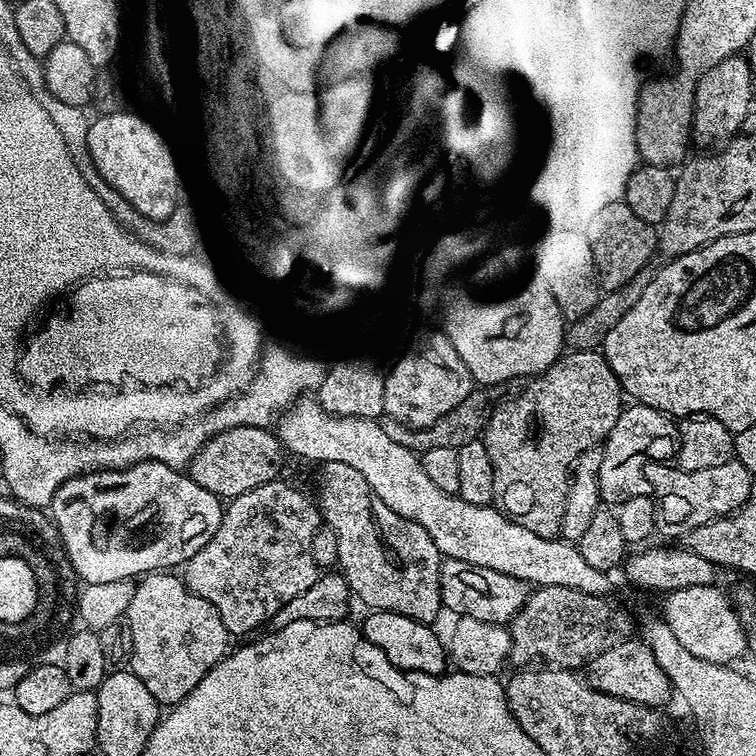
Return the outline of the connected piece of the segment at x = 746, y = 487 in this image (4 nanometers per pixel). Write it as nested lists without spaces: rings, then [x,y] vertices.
[[[733,458],[711,470],[682,470],[668,462],[653,462],[644,468],[644,476],[652,484],[656,502],[656,527],[659,535],[687,537],[698,526],[720,520],[740,511],[754,491],[754,474]]]

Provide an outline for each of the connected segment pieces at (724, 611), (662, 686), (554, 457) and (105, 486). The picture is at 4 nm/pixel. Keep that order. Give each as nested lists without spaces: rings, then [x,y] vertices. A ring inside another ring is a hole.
[[[717,585],[686,586],[682,590],[674,590],[663,597],[664,610],[662,617],[674,630],[674,638],[690,650],[698,658],[706,662],[714,662],[721,666],[731,665],[746,652],[744,625],[736,616],[736,609],[729,597],[724,596]]]
[[[639,638],[623,640],[618,642],[618,646],[612,646],[610,650],[598,654],[598,658],[594,658],[587,665],[586,679],[599,692],[629,700],[642,708],[663,709],[663,704],[674,696],[673,686],[654,658],[650,646],[646,646]]]
[[[600,350],[569,351],[543,378],[533,379],[529,384],[532,385],[517,400],[510,401],[505,408],[489,415],[482,440],[488,445],[496,471],[498,504],[504,515],[518,526],[526,526],[526,530],[534,534],[556,538],[560,536],[560,523],[564,518],[564,508],[568,505],[570,477],[576,461],[608,439],[626,400],[614,370]]]
[[[148,460],[132,465],[129,468],[88,472],[84,475],[71,477],[52,496],[50,519],[56,526],[59,543],[62,545],[63,552],[67,556],[69,563],[72,564],[75,575],[84,584],[93,584],[94,582],[132,580],[133,578],[140,578],[145,574],[161,570],[179,569],[181,566],[187,564],[190,558],[194,558],[194,554],[198,554],[198,550],[202,550],[202,546],[206,546],[206,542],[210,542],[210,538],[214,538],[214,534],[224,517],[224,509],[225,505],[222,503],[220,497],[210,494],[210,490],[202,490],[202,486],[198,486],[198,482],[194,482],[191,476],[185,474],[183,471],[176,471],[160,461]]]

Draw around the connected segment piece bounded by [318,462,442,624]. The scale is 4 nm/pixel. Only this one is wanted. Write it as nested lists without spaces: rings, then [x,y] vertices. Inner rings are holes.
[[[330,462],[323,465],[322,471],[324,473],[320,476],[318,507],[323,523],[330,530],[334,530],[334,534],[338,534],[339,567],[348,584],[349,593],[355,599],[357,596],[365,604],[365,609],[406,614],[410,618],[421,620],[424,624],[432,624],[435,616],[442,612],[440,589],[442,557],[438,546],[434,546],[430,534],[422,530],[422,526],[418,526],[416,522],[410,522],[394,514],[394,510],[390,510],[386,502],[376,497],[370,482],[366,482],[366,478],[358,474],[358,470],[338,462]]]

